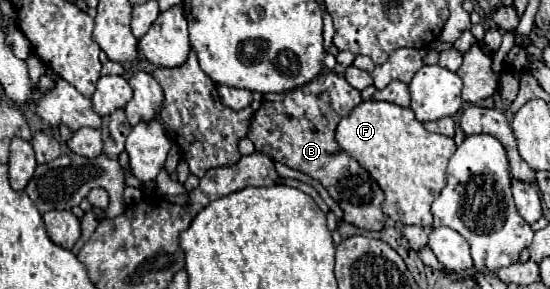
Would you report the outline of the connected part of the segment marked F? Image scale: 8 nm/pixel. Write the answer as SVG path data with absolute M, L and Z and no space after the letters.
M369 100L341 118L335 130L335 142L379 184L385 194L383 212L391 220L429 228L433 222L429 208L445 186L445 168L457 150L453 138L427 132L423 124L415 120L411 108Z

